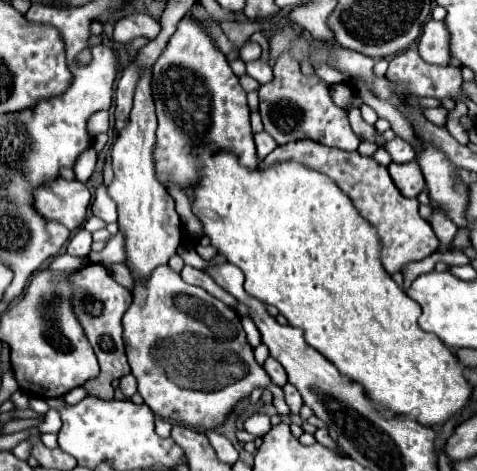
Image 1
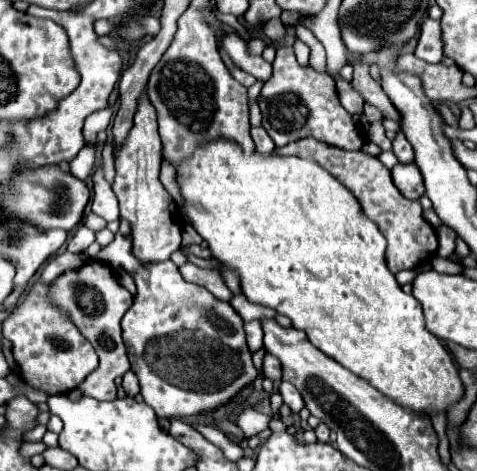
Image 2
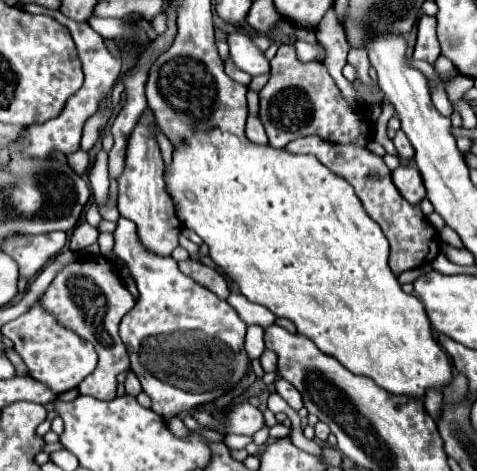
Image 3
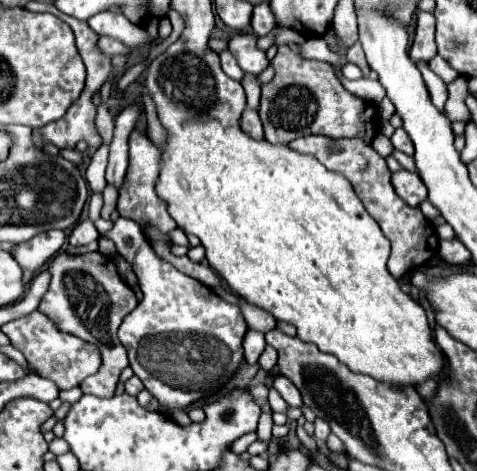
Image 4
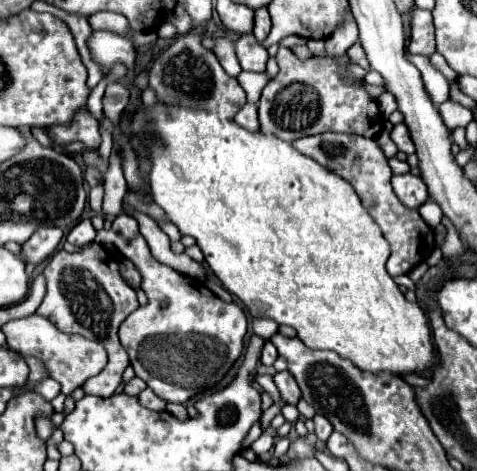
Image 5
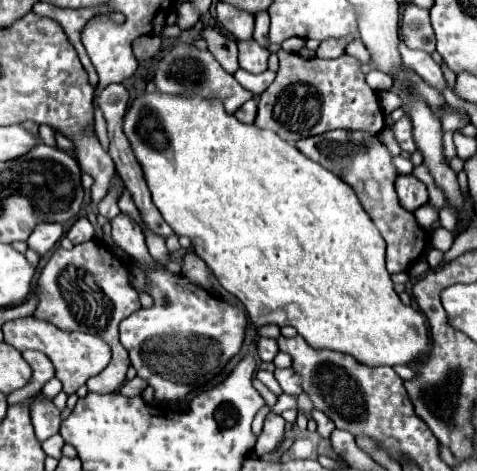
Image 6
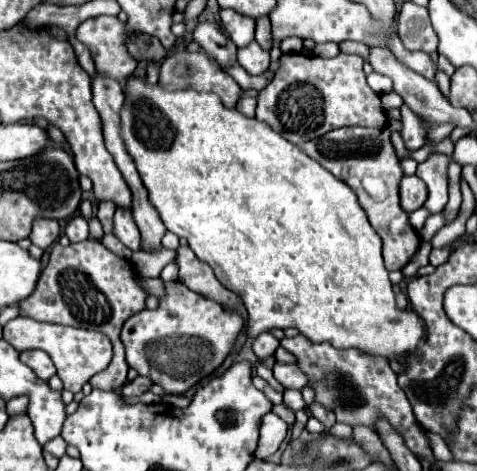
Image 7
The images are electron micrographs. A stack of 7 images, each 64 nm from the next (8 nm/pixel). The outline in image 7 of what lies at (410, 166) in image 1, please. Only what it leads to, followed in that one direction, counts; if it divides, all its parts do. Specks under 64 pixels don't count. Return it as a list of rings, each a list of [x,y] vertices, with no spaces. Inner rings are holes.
[[[404,176],[400,182],[400,204],[404,212],[414,212],[422,208],[428,198],[426,184],[418,176]]]

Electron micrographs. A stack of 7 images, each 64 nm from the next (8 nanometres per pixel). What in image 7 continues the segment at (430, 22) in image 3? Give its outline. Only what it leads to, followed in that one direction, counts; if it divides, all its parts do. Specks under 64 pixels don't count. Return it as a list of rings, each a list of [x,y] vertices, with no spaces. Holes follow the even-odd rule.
[[[404,2],[400,14],[396,16],[396,24],[396,32],[406,50],[422,50],[426,54],[436,52],[438,36],[430,24],[426,8],[414,2]]]

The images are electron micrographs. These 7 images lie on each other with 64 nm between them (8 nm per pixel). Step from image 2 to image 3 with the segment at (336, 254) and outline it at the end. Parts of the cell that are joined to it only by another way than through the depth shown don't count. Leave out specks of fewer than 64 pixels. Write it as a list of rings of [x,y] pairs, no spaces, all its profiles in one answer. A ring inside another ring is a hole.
[[[210,128],[206,132],[198,130],[190,138],[186,138],[180,146],[174,148],[172,164],[164,172],[164,182],[166,182],[164,190],[174,202],[176,218],[186,228],[194,230],[208,244],[212,262],[224,272],[224,276],[230,282],[234,282],[234,286],[240,290],[240,294],[244,294],[250,302],[266,306],[274,316],[292,320],[296,324],[298,334],[310,338],[322,352],[326,352],[326,354],[334,356],[336,360],[340,360],[350,372],[372,378],[378,386],[386,388],[392,394],[404,394],[408,398],[418,398],[418,400],[424,400],[426,388],[432,388],[432,386],[442,388],[452,380],[452,366],[450,366],[448,354],[438,346],[436,338],[432,336],[430,320],[426,316],[426,310],[424,310],[422,302],[416,296],[402,292],[398,278],[392,274],[392,270],[388,266],[390,248],[388,248],[388,240],[382,234],[380,226],[364,212],[362,202],[354,194],[352,186],[344,178],[330,172],[324,164],[320,164],[320,160],[316,156],[292,154],[292,152],[286,152],[284,148],[276,150],[276,148],[272,148],[268,144],[260,146],[260,144],[254,144],[254,142],[250,142],[246,138],[240,140],[238,136],[234,136],[230,132],[222,132],[220,128]]]

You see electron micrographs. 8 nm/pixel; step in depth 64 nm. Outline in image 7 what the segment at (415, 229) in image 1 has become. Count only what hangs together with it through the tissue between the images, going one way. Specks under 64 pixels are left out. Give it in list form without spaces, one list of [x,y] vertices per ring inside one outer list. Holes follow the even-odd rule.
[[[362,126],[338,128],[324,134],[322,138],[302,144],[302,150],[356,192],[360,206],[368,216],[368,222],[382,238],[382,256],[386,270],[402,270],[418,250],[420,238],[416,230],[408,224],[408,214],[402,212],[398,202],[398,184],[404,172],[400,166],[400,158],[396,156],[392,146],[390,130]]]

